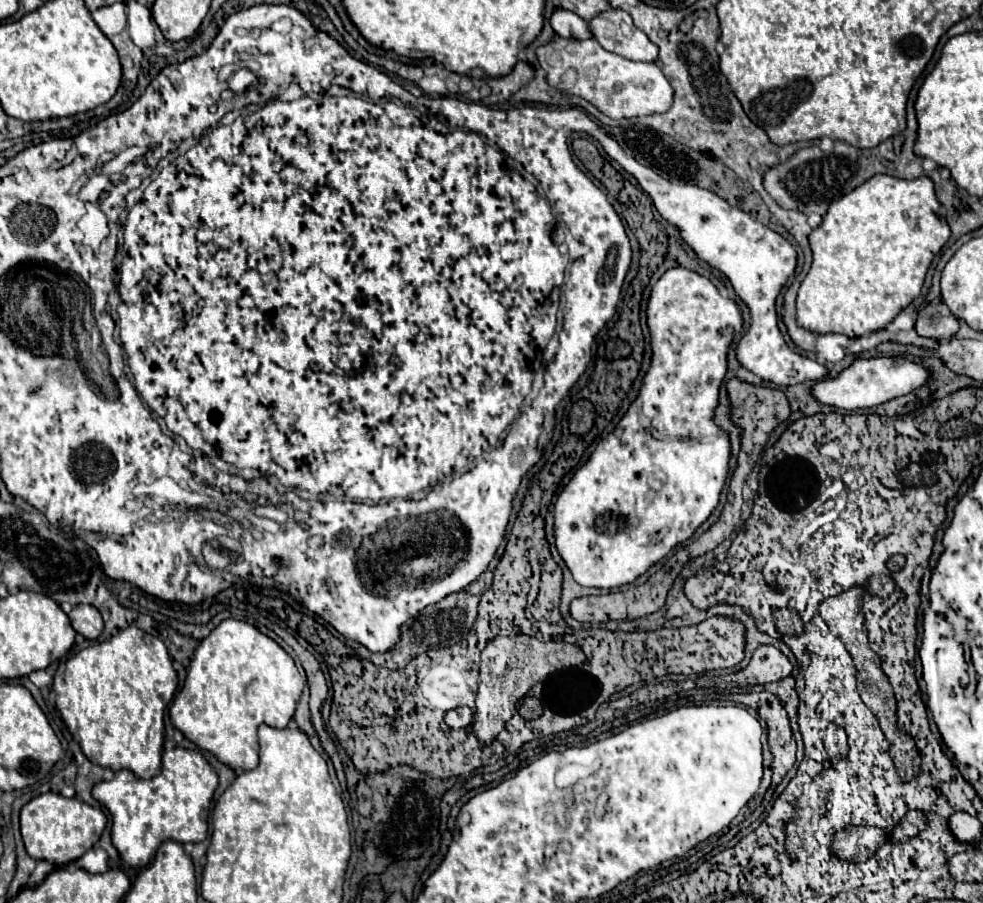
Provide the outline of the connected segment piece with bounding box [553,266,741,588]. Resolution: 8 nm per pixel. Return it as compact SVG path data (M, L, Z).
M677 266L677 268L669 268L655 282L655 286L653 286L651 296L649 296L649 302L647 302L647 326L649 326L649 334L651 334L653 358L651 358L651 364L649 364L647 374L643 376L643 384L641 384L639 396L631 402L631 406L627 408L625 416L619 420L617 428L613 428L607 434L607 438L603 438L597 444L595 452L587 458L587 462L575 470L575 474L571 476L571 480L565 484L565 488L561 490L561 494L555 500L555 508L553 508L555 546L557 546L563 562L567 564L569 572L573 574L575 582L581 584L581 586L591 586L591 588L619 588L619 586L631 584L637 576L645 574L669 550L673 550L677 544L689 540L695 534L695 530L711 516L711 512L719 504L719 494L721 494L723 484L727 480L729 438L713 422L713 412L715 412L717 398L719 398L719 384L723 382L725 372L727 372L727 350L729 350L729 344L731 344L735 332L741 330L741 312L739 312L737 304L733 300L729 300L729 298L723 298L719 294L719 290L707 278L699 276L697 272L691 272L687 268Z

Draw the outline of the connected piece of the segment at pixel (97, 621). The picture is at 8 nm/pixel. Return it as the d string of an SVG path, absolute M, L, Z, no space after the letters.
M79 604L69 612L69 620L71 626L75 628L75 632L79 632L81 636L85 636L87 640L95 640L101 632L103 632L103 620L97 608L89 606L89 604Z

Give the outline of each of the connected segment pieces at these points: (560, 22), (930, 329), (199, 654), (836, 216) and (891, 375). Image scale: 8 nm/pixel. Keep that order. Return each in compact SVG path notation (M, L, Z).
M563 8L553 10L549 22L551 22L551 28L555 30L557 36L563 36L563 38L591 38L587 22L583 18L579 18L577 14L569 12L569 10L563 10Z
M931 302L917 314L915 330L923 338L953 338L959 330L959 320L949 312L943 302Z
M223 620L195 650L187 668L187 678L181 692L175 696L169 708L171 724L183 732L195 746L211 752L219 762L233 768L235 772L253 770L259 764L257 728L267 724L271 728L287 728L303 692L303 678L293 658L269 636L261 634L255 626L241 620Z
M875 174L837 202L823 216L819 228L809 234L813 264L797 294L797 324L815 334L845 334L861 338L883 330L901 310L905 310L921 292L931 260L939 254L951 236L951 230L939 214L939 200L933 182L927 176L901 180Z
M903 356L895 358L859 358L849 368L841 370L835 378L823 378L811 386L811 396L819 404L835 406L841 410L859 410L859 408L873 408L897 396L903 396L929 380L929 372L915 362L905 360Z

